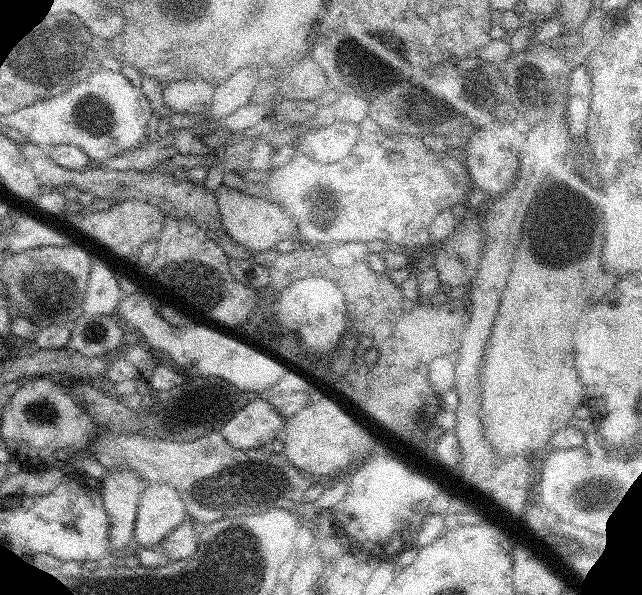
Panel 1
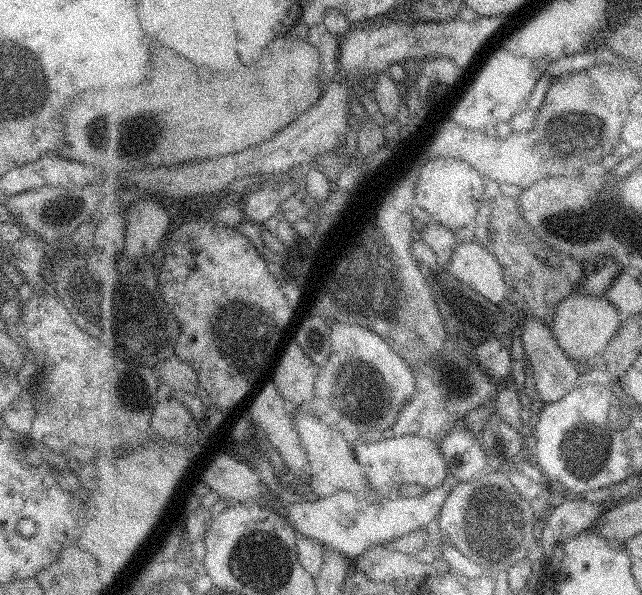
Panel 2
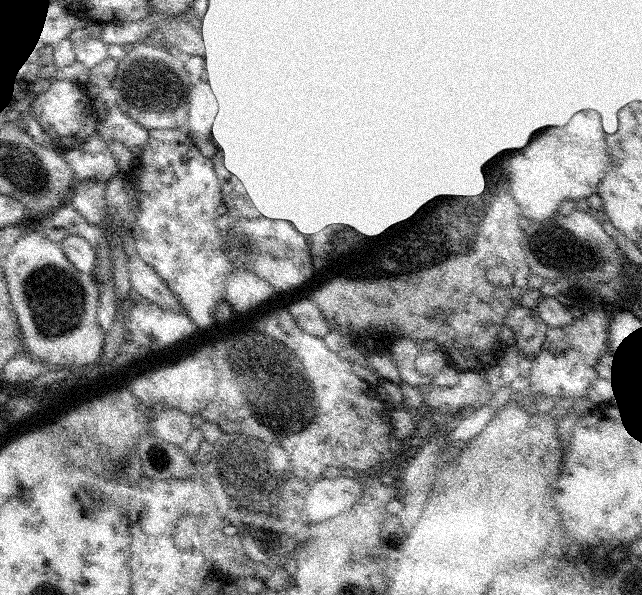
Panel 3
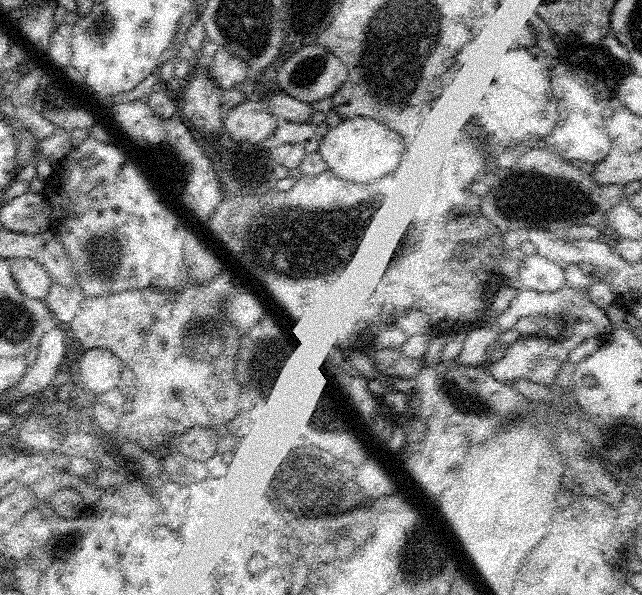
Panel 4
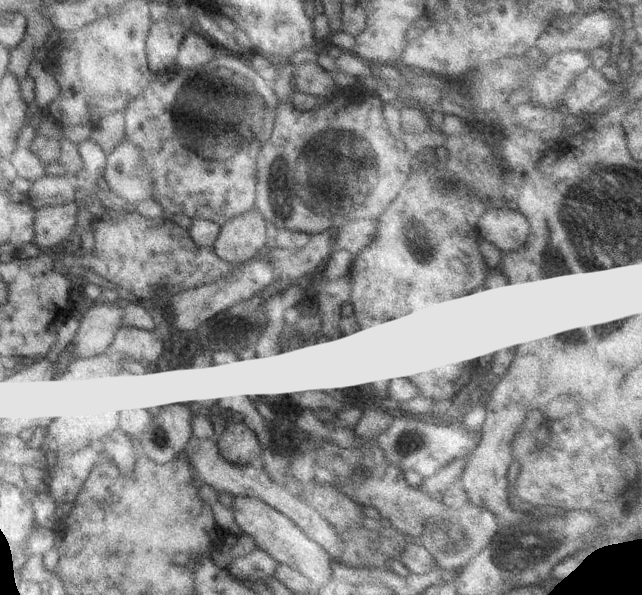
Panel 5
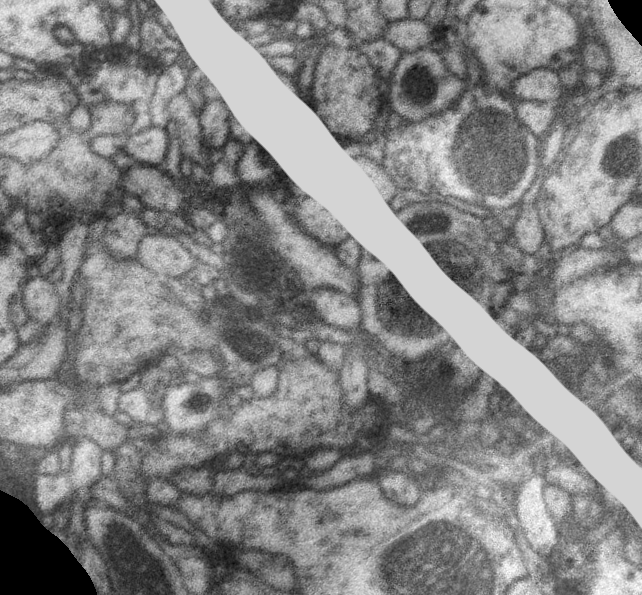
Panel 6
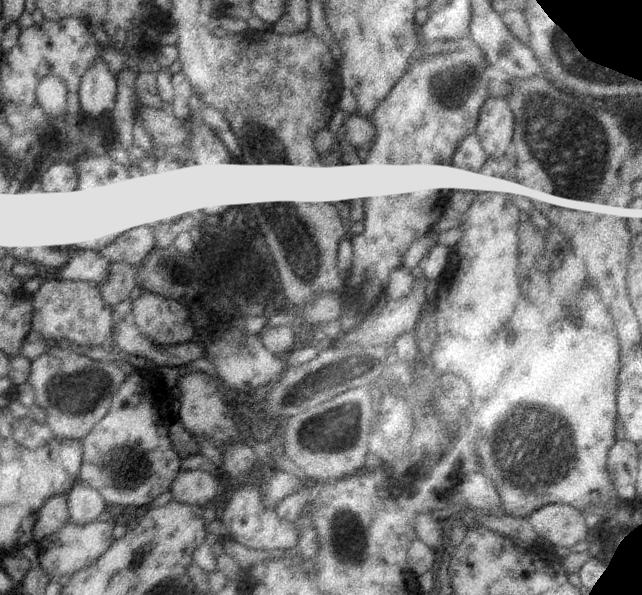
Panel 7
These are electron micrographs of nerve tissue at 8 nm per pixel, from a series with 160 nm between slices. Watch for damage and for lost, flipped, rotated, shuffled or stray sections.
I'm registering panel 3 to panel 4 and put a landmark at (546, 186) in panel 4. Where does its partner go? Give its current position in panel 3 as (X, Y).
(584, 232)

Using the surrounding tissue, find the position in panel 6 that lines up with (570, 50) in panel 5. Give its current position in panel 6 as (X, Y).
(588, 513)

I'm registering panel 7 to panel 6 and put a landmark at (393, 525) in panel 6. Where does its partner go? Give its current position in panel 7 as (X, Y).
(487, 384)

